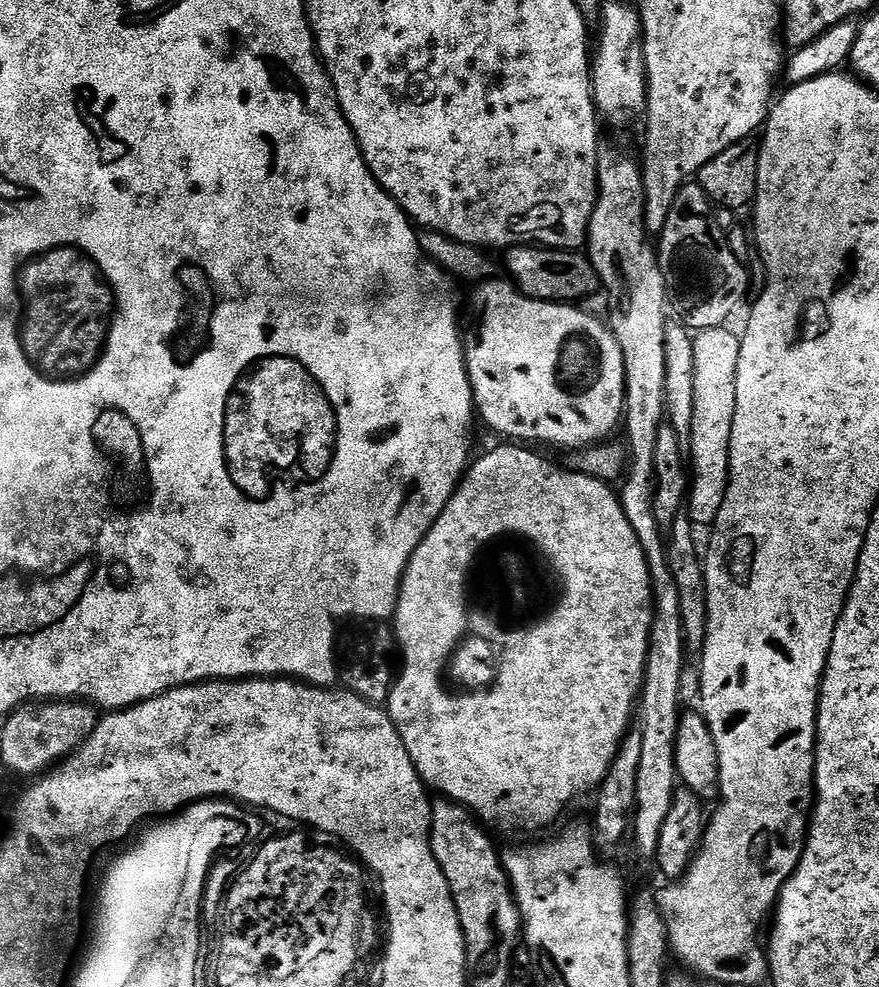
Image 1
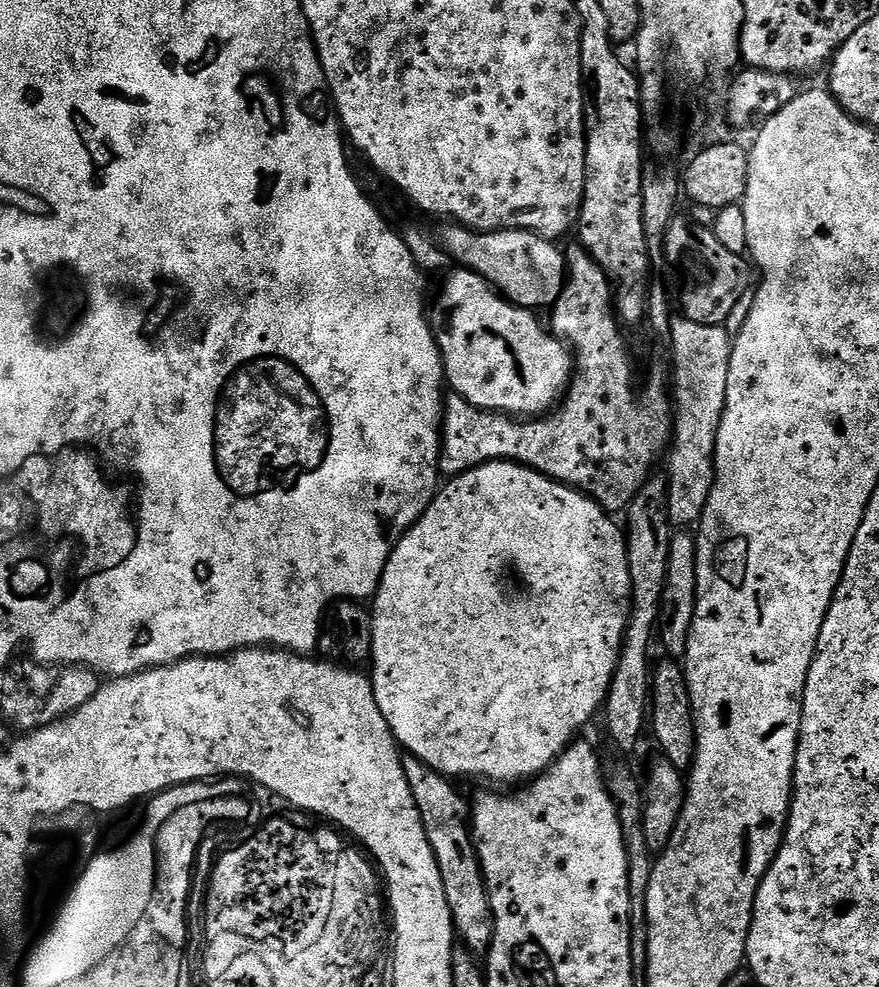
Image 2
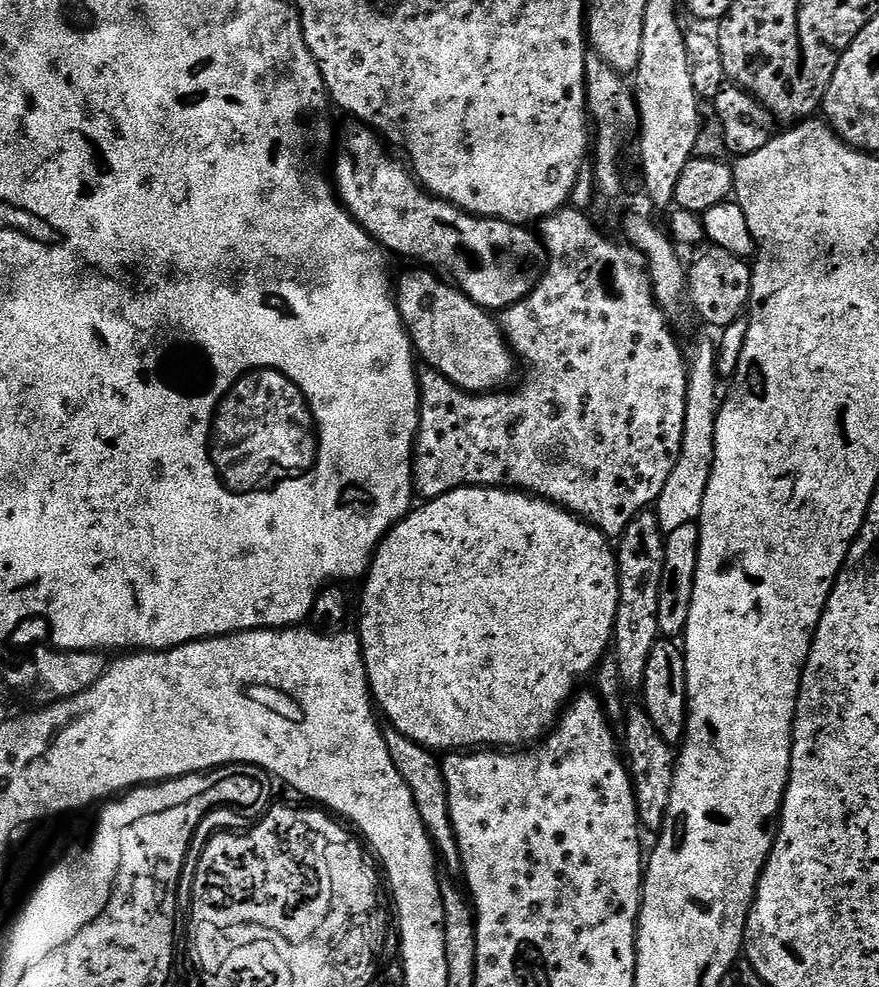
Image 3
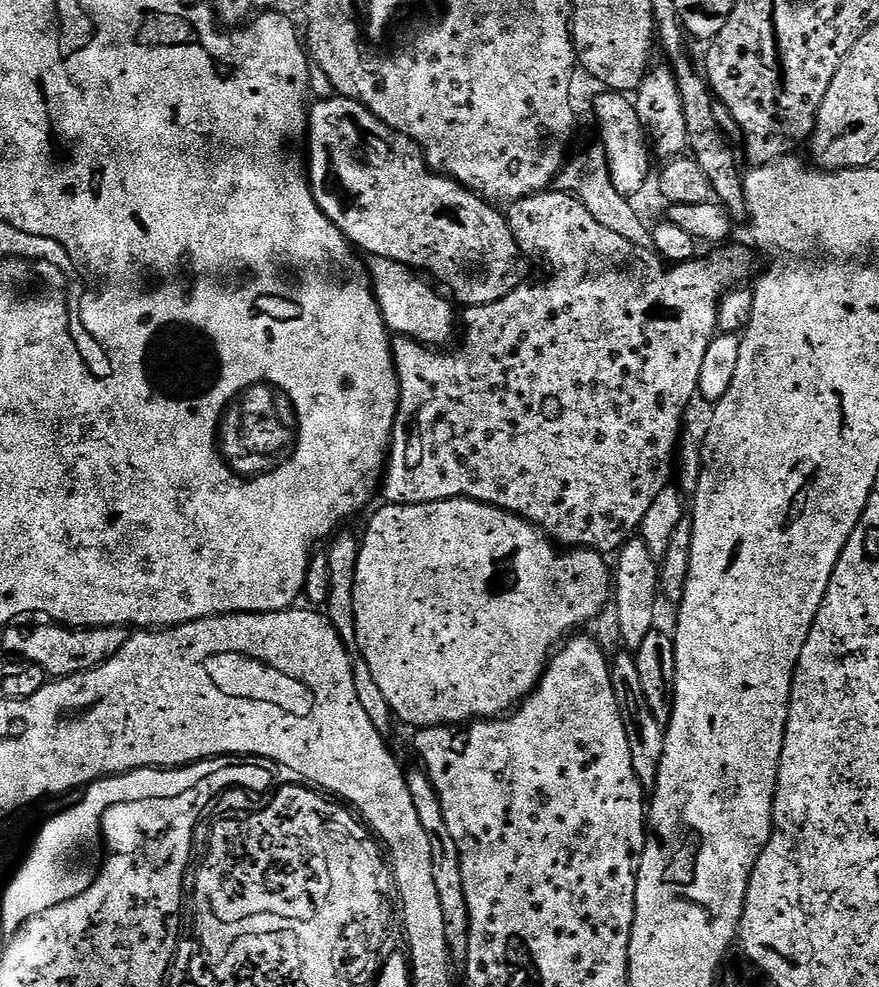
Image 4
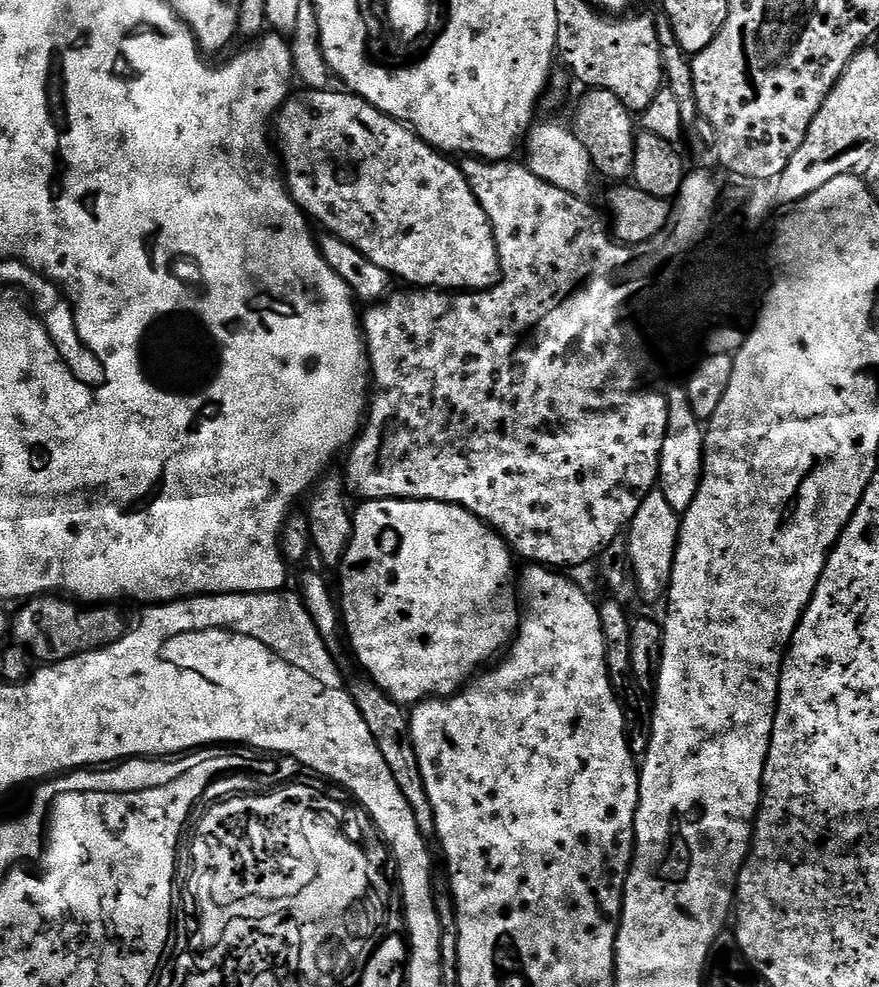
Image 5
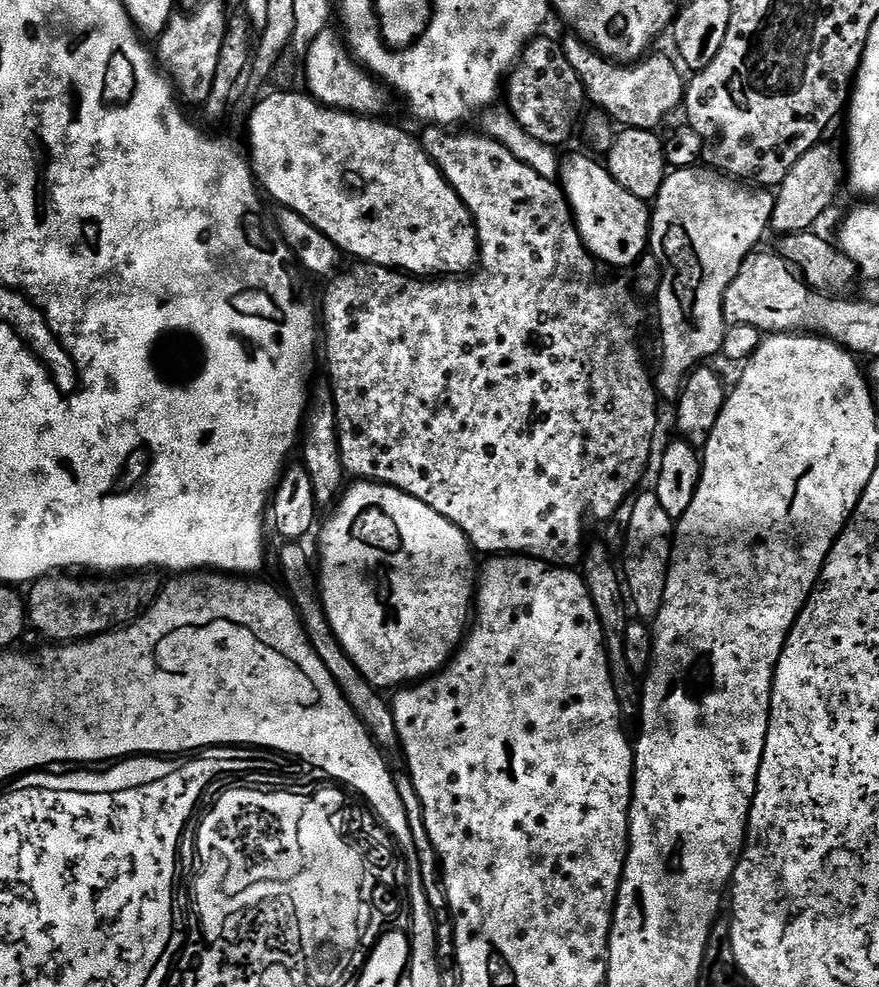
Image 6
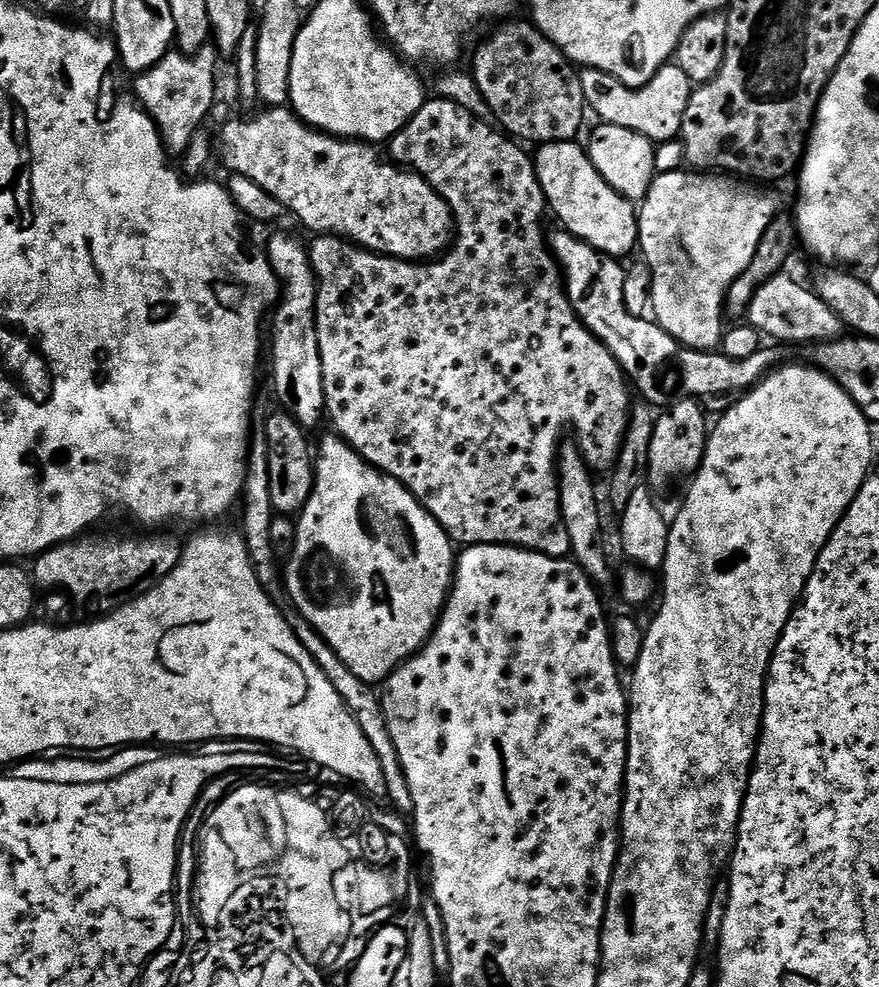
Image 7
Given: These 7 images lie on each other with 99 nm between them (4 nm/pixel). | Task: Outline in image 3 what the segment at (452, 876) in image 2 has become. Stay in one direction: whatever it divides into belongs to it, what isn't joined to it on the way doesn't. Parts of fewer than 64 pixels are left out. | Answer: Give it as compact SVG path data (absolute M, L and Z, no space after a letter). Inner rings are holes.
M388 726L384 728L386 738L386 750L390 750L390 758L394 766L398 766L398 774L402 774L402 782L410 790L414 802L418 806L418 814L426 826L428 835L432 837L433 845L444 862L452 872L459 873L463 864L461 862L461 850L457 844L457 838L453 834L452 819L449 816L448 788L445 786L443 765L439 759L435 760L433 753L424 748L418 742L406 738L398 729Z

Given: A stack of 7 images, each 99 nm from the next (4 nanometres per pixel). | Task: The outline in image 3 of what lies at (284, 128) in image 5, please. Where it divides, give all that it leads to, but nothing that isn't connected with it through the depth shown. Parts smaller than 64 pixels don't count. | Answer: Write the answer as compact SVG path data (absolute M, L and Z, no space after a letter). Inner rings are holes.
M348 122L345 126L336 144L334 187L340 203L351 212L354 219L393 257L409 256L412 260L421 260L424 263L421 265L461 288L479 308L503 310L525 300L532 293L542 272L542 245L539 239L533 233L531 236L527 227L475 216L450 202L439 200L437 196L431 196L420 186L411 171L403 163L400 165L391 154L385 141L367 124Z

